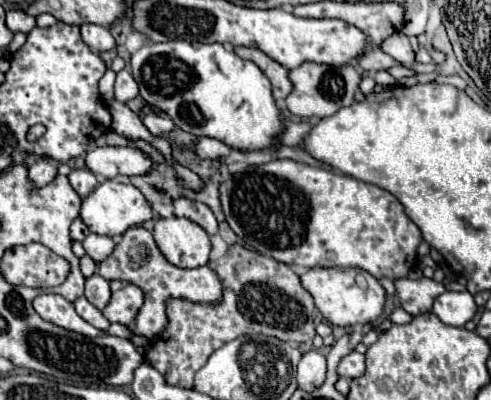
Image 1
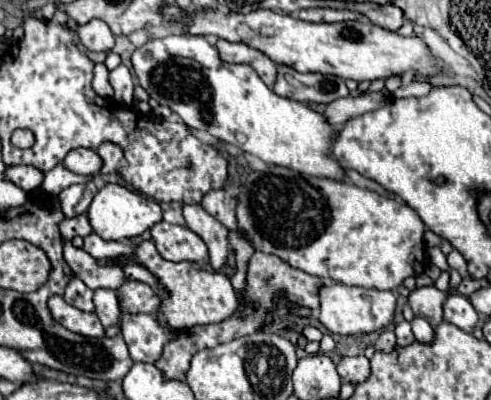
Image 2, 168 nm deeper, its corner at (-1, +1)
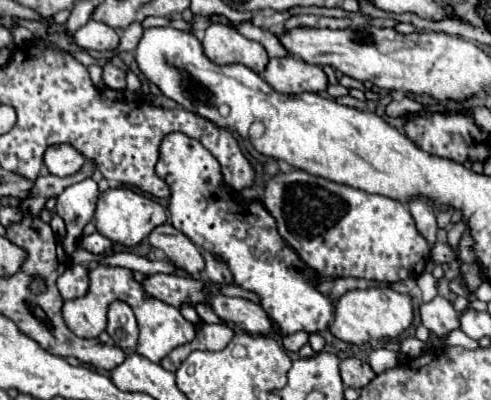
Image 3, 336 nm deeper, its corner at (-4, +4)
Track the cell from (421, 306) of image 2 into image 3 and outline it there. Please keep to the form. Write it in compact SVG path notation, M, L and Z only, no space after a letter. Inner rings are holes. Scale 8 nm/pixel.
M437 296L427 304L421 304L421 322L429 332L433 332L439 340L445 340L445 336L459 328L459 314L453 310L451 302Z

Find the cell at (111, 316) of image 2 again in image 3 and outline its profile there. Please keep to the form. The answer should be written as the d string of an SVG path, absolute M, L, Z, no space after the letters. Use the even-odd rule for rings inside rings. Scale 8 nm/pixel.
M115 302L109 306L109 322L107 322L107 334L113 338L115 346L119 346L123 352L135 350L137 346L137 322L133 316L133 310L123 304Z

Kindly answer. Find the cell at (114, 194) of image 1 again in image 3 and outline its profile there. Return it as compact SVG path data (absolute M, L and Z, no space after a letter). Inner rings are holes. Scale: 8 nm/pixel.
M121 186L109 188L107 192L103 192L99 196L97 210L95 210L97 232L103 234L105 238L109 238L111 242L123 244L125 248L137 246L143 238L147 238L151 234L151 230L155 230L157 226L161 226L165 222L167 222L167 210L159 202L145 198L141 194L135 194L133 190L121 188Z

